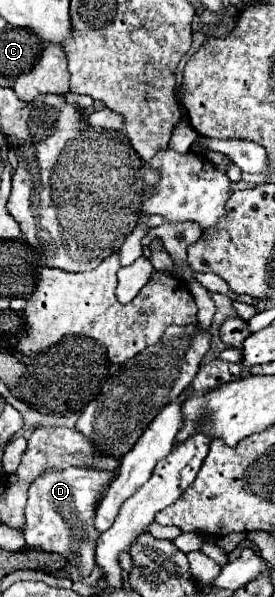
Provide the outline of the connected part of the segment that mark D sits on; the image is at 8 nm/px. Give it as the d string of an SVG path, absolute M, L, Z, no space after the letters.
M68 467L62 471L44 471L28 489L28 501L24 509L26 525L22 529L26 545L42 551L64 555L70 565L78 569L82 577L88 577L96 565L96 541L100 533L94 527L94 515L100 501L100 493L112 481L104 469Z

